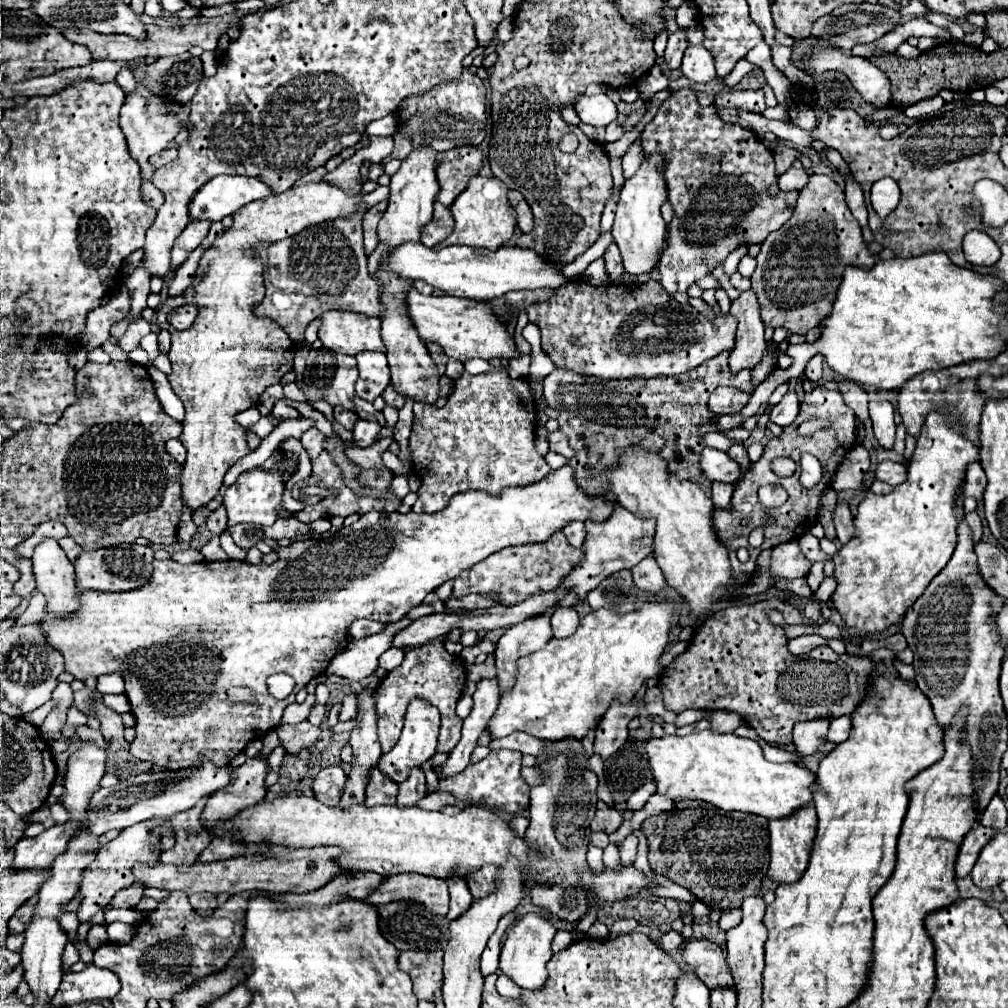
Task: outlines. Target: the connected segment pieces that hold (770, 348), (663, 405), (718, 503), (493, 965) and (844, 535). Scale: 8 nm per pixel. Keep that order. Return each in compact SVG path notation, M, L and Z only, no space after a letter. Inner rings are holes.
M770 340L768 346L766 346L766 352L764 352L764 356L762 356L762 360L752 368L752 386L754 386L754 388L756 388L758 384L762 384L764 378L776 368L776 364L778 364L778 354L780 354L778 344L774 344L774 340Z
M730 350L720 352L718 356L706 360L704 364L696 366L694 370L688 370L678 376L656 376L656 378L626 378L626 380L600 380L594 376L580 376L576 372L568 370L554 370L544 378L544 398L550 408L558 410L558 424L560 430L568 436L570 448L576 452L574 458L568 460L568 466L574 470L576 484L590 496L598 496L602 492L610 492L612 484L608 474L620 466L620 452L628 450L632 446L640 446L648 452L660 454L666 464L668 472L686 478L686 480L696 480L700 478L700 466L696 464L696 456L700 456L700 436L706 432L718 432L718 430L730 430L740 426L740 416L712 416L708 412L708 396L714 388L718 386L735 387L740 390L752 392L750 386L750 370L740 370L734 374L728 366L728 356Z
M712 484L712 502L718 510L730 510L734 484Z
M514 912L506 914L506 916L498 922L496 932L490 936L490 940L488 940L488 944L486 944L484 952L482 952L482 962L480 962L480 972L482 972L484 976L496 972L496 968L498 968L498 956L500 956L500 940L502 940L506 928L512 924L514 916L516 916Z
M838 504L836 506L836 510L834 510L834 526L836 526L836 532L838 532L838 542L840 544L846 544L852 538L856 538L856 526L854 526L848 504Z

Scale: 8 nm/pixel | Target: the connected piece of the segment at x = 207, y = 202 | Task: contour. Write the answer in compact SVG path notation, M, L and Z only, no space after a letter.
M220 174L208 180L190 200L188 210L194 220L218 222L234 214L240 206L270 196L270 188L256 178Z

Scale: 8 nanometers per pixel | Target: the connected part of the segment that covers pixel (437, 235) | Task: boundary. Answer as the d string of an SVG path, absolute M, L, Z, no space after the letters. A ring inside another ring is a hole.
M436 202L434 204L434 218L430 224L426 224L422 228L422 244L428 246L436 246L440 244L444 238L448 238L448 234L454 230L454 216L450 212L450 208L446 208L444 204Z

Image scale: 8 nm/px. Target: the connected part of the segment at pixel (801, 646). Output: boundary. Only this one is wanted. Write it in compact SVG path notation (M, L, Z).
M810 634L810 636L798 636L798 638L792 638L788 642L788 650L794 654L794 656L800 656L804 652L810 652L812 648L816 646L824 646L828 644L828 638L822 638L818 634Z

